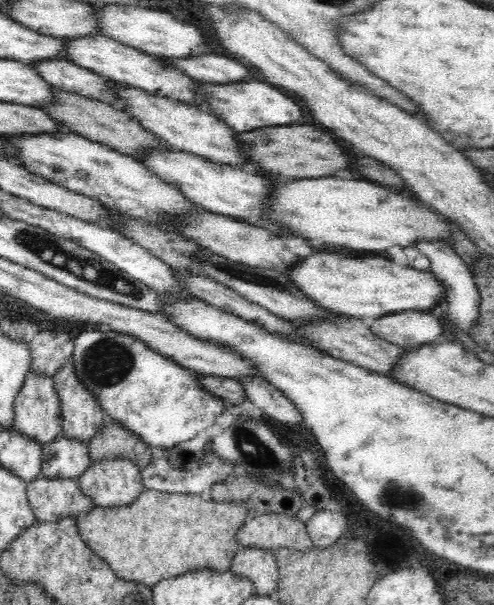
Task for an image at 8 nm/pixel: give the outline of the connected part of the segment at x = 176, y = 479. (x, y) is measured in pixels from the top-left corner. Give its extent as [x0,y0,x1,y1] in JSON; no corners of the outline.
[140,441,235,496]

